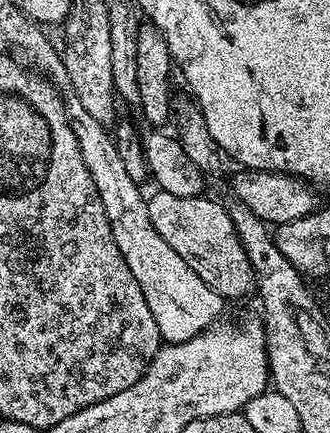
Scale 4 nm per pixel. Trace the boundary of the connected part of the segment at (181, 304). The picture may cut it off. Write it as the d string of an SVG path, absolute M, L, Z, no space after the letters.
M73 93L65 96L66 116L70 118L72 133L76 133L76 141L80 145L80 153L84 156L84 165L88 165L88 173L92 173L92 183L96 185L96 193L100 193L100 205L104 205L104 217L108 217L108 229L112 229L112 241L116 241L116 249L120 249L120 257L124 257L128 269L132 269L132 277L136 277L136 285L140 285L140 293L144 293L144 301L148 301L148 309L152 309L152 317L156 325L160 328L160 337L163 344L183 343L199 335L202 331L215 326L222 315L224 300L196 273L192 273L189 265L156 233L156 225L152 225L152 217L148 217L147 196L142 195L143 188L128 177L127 170L124 169L123 162L114 144L114 136L84 105L80 103L80 97Z

